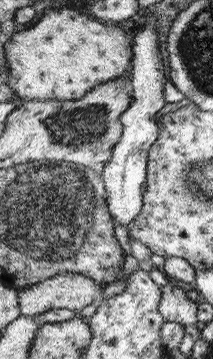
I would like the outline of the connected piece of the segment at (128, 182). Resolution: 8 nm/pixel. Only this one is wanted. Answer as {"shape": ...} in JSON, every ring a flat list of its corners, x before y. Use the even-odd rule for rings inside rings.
{"shape":[[146,26,142,32,135,37,135,69,133,69,133,83,135,98,132,106,122,120,125,132,122,141,117,145,111,163,107,165,102,175,106,180,107,190,110,193,110,210,118,225,128,228,141,215,143,211,143,182,146,181,146,170,148,167,148,154,153,143,158,139,158,129,154,117,165,105,163,94,163,60,157,46,159,31,155,26]]}

